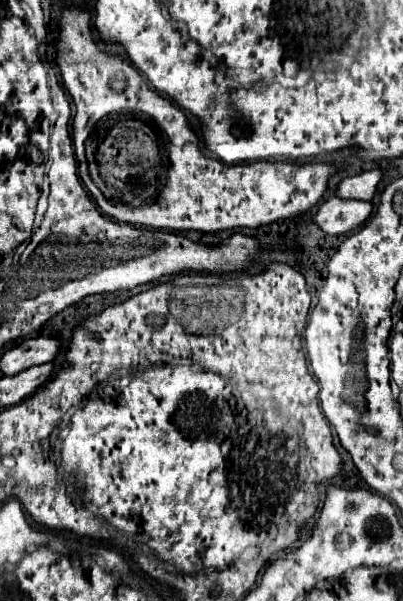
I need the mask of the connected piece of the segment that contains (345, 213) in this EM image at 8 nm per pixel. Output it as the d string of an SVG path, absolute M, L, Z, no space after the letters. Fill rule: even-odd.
M330 197L320 205L314 223L326 235L342 235L362 225L370 217L370 213L372 213L372 205L366 201Z

